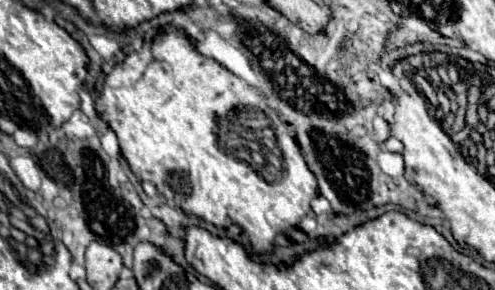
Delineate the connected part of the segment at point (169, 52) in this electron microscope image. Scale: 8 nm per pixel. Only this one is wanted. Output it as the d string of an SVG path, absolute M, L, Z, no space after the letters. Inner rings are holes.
M169 30L155 36L151 46L143 44L139 52L127 52L125 62L105 76L105 86L95 108L117 134L121 154L139 180L153 182L159 194L185 214L203 218L217 228L237 224L249 234L253 252L257 254L273 252L275 238L297 228L303 216L311 214L311 200L319 194L317 180L307 168L297 142L287 134L285 124L263 104L259 94L249 88L245 80L219 66L213 58L199 54L189 40ZM267 130L271 130L275 138L275 144L269 148L265 138Z

